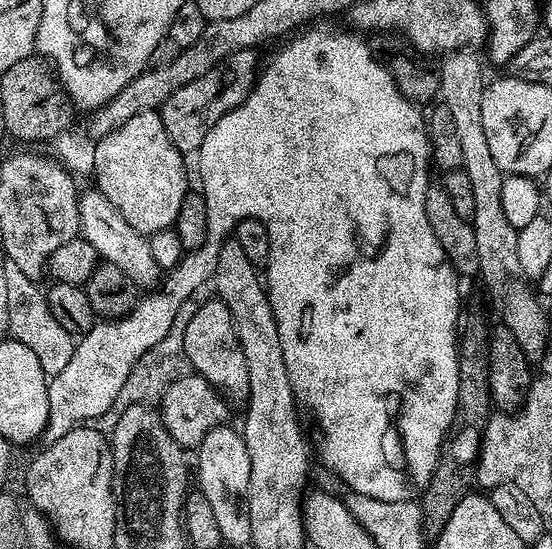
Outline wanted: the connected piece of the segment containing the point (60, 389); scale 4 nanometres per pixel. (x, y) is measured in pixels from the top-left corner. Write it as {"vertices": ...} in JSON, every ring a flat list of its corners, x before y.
{"vertices":[[320,21,315,25,305,26,299,33,293,34,291,38,284,41,289,41,289,43,281,42,279,44,281,47,269,57,268,64,266,64,265,67,263,64,263,66,259,68,256,84,252,87,252,92,246,97,246,101,242,101,242,105,230,109,230,113,223,115,214,125,214,129,210,129,210,133,206,133,206,141,202,141,202,145,198,152,198,158,200,158,201,187,199,187,199,190,202,192,204,200,206,201,206,221,208,222,208,236,206,237,206,241,196,251,185,254,178,266,171,268,171,270,163,276,159,286,147,292,149,295,146,296,145,299,144,296,137,298,135,306,127,315,123,315,121,319,115,321,97,322,85,335,79,336,74,353,70,357,70,362,66,364,66,369,62,369,62,373,53,375,48,379,48,424,46,425,46,429,42,436,45,444,58,441,58,437,66,437,66,433,71,431,73,427,87,424,90,419,98,418,98,416,112,411,115,398,118,397,118,393,121,392,122,385,125,384,134,363,138,361,148,349,154,349,154,347,170,333,171,325,174,322,174,317,177,314,177,310,181,306,182,301,186,301,187,298,195,296,197,292,200,291,198,290,199,287,202,286,207,279,209,282,209,280,215,276,216,254,220,252,220,246,226,242,227,235,224,234,226,234,227,231,229,234,229,232,235,228,236,224,241,223,244,219,257,219,258,221,262,221,262,225,266,225,266,229,270,233,270,253,272,254,272,257,268,260,268,266,266,268,266,290,268,293,268,300,272,306,272,312,276,318,276,324,278,325,278,337,282,341,282,353,284,354,284,360,286,361,286,373,290,377,290,385,292,386,292,392,296,394,297,404,299,404,301,408,309,407,309,409,312,410,313,417,316,418,317,425,320,426,321,461,349,487,347,489,349,492,357,495,378,497,378,501,406,501,407,499,415,500,417,496,424,492,426,485,430,481,430,477,436,472,436,462,440,456,440,448,444,446,444,440,448,438,448,430,452,427,452,418,456,412,456,402,458,401,458,377,460,376,458,324,462,319,462,313,460,313,460,282,462,282,462,279,447,259,447,255,443,251,442,245,438,243,438,239,434,235,434,231,432,231,430,222,427,221,426,217,426,193,430,182,430,176,428,176,428,167,430,168,430,131,426,126,426,119,423,119,423,117,420,116,421,108,417,106,417,104,411,103,406,97,402,97,398,85,394,85,394,81,390,77,387,66,377,58,367,42,363,43,363,41,360,40,363,38,361,38,359,34,353,33,351,30,348,30,349,32,343,31,340,27,331,27,328,23,331,22]]}

